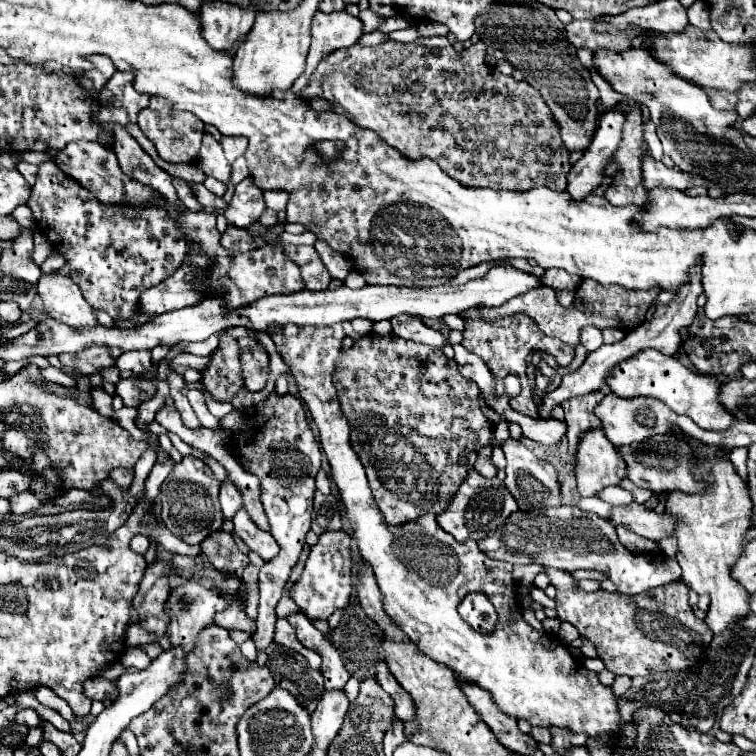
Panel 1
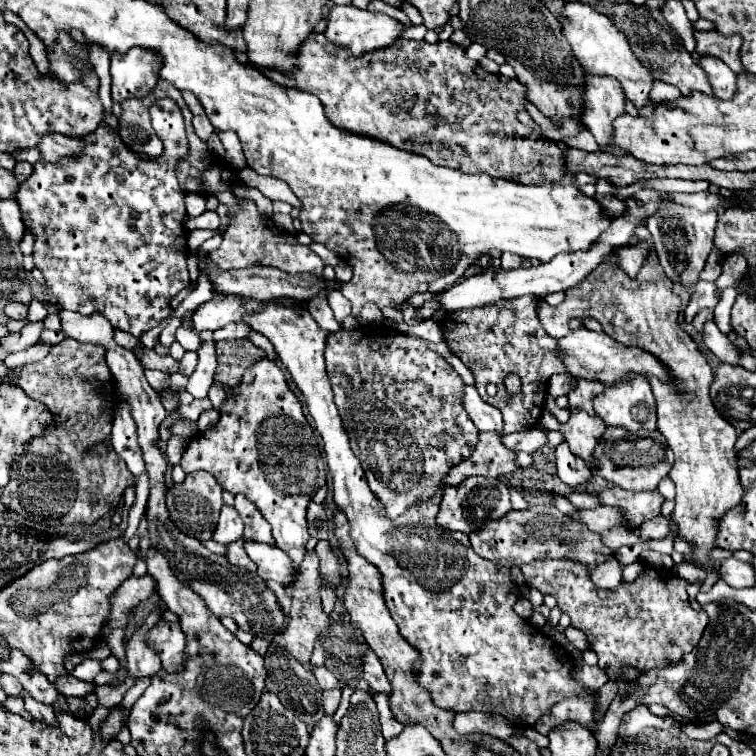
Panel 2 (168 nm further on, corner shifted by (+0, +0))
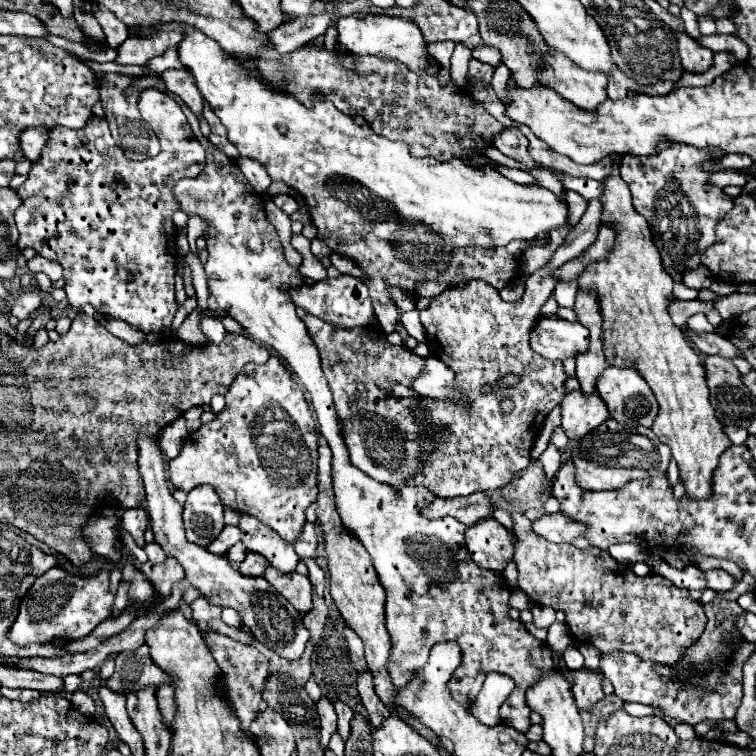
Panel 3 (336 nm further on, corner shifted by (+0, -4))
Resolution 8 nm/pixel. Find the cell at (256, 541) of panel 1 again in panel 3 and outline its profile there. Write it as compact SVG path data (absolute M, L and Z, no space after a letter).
M271 564L265 568L263 578L281 594L285 596L295 610L309 612L311 610L311 582L307 576L301 576L297 572L277 572Z

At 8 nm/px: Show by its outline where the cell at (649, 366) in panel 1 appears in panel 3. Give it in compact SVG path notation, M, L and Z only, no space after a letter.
M541 316L531 334L531 348L547 360L575 358L589 348L589 330L557 316Z

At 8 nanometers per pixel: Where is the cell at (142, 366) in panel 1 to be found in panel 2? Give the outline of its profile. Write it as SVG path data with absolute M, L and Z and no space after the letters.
M161 98L157 100L151 108L149 108L149 114L151 114L151 124L157 132L157 136L161 138L165 150L159 158L151 158L151 160L143 160L141 156L133 154L129 148L123 148L123 142L117 140L117 134L115 134L115 128L107 126L105 122L101 122L97 126L95 132L87 134L83 138L85 146L81 150L79 156L75 158L61 158L59 162L45 162L45 160L39 160L33 164L33 174L19 184L19 194L15 194L21 210L23 210L23 220L25 220L25 228L35 236L35 252L33 252L33 258L35 258L35 266L45 274L47 278L47 286L49 290L53 292L53 296L59 300L61 308L65 310L73 310L73 312L79 312L79 314L93 314L93 312L101 312L107 320L111 320L111 324L123 332L129 332L133 334L135 338L141 338L143 332L159 326L171 312L171 300L185 288L189 286L189 274L187 274L187 236L185 236L185 230L181 226L181 220L185 216L185 192L181 192L179 188L179 182L177 182L177 176L175 176L175 168L181 160L187 158L189 154L189 142L187 142L187 134L185 134L185 124L183 124L183 114L181 114L181 108L171 100L171 98Z

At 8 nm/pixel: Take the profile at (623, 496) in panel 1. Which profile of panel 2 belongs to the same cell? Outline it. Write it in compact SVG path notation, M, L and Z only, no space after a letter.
M571 492L565 496L573 506L577 508L595 508L597 506L597 498L589 496L589 494L579 494L579 492Z

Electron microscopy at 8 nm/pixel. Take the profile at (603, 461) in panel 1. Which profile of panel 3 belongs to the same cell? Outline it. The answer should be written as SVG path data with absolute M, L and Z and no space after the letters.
M579 390L565 394L565 398L561 400L561 410L563 410L561 426L571 440L585 438L589 432L601 426L609 416L597 392L591 396L583 396Z

